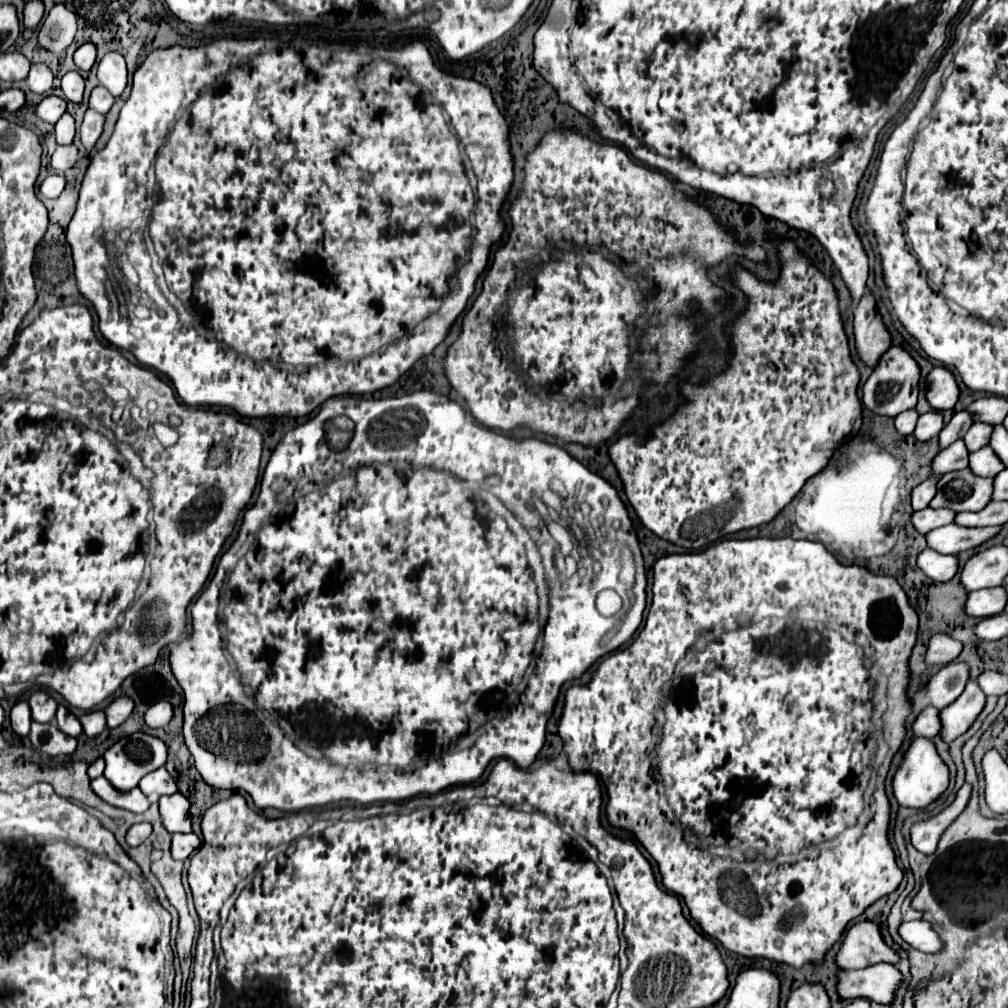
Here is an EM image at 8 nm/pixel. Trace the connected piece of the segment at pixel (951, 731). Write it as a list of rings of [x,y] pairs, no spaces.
[[[970,680],[966,684],[966,690],[952,702],[948,708],[940,710],[940,720],[942,720],[942,738],[946,742],[956,740],[962,736],[978,718],[978,714],[984,710],[986,698],[984,692],[980,692],[980,686]]]

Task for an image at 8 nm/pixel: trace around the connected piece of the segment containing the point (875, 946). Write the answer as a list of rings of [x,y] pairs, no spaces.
[[[864,920],[848,930],[848,936],[844,938],[836,960],[840,968],[858,970],[878,962],[898,964],[900,956],[882,940],[880,928],[874,922]]]

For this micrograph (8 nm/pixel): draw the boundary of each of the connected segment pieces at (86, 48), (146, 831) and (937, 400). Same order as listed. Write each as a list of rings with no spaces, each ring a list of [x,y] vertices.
[[[86,42],[82,44],[76,52],[74,52],[74,62],[76,62],[76,68],[80,72],[88,72],[94,62],[96,62],[96,46],[92,42]]]
[[[140,822],[140,824],[134,824],[130,826],[128,834],[126,834],[126,842],[128,846],[140,846],[152,832],[152,826],[148,822]]]
[[[934,368],[928,374],[926,398],[934,410],[950,410],[958,402],[958,384],[948,368]]]

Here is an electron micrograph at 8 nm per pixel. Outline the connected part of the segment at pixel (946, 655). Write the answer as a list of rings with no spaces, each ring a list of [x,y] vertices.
[[[936,634],[930,638],[926,662],[928,664],[950,664],[952,660],[958,658],[960,652],[962,652],[962,646],[958,640],[954,640],[952,636]]]

